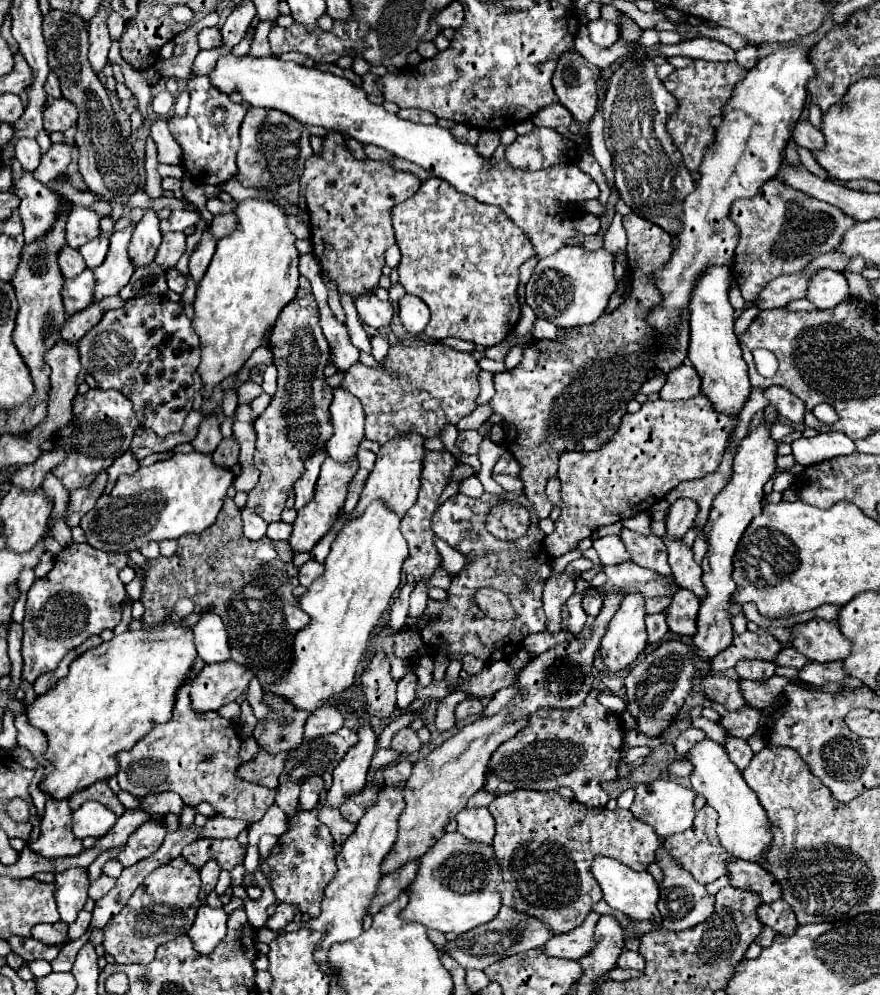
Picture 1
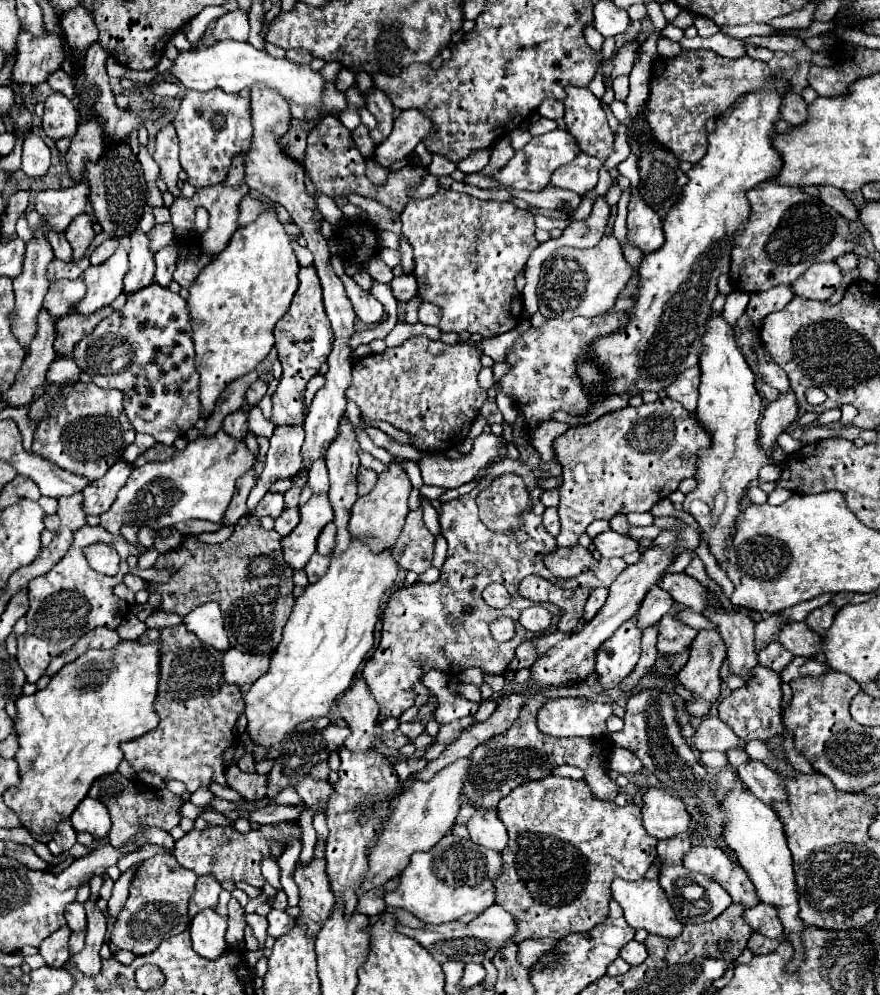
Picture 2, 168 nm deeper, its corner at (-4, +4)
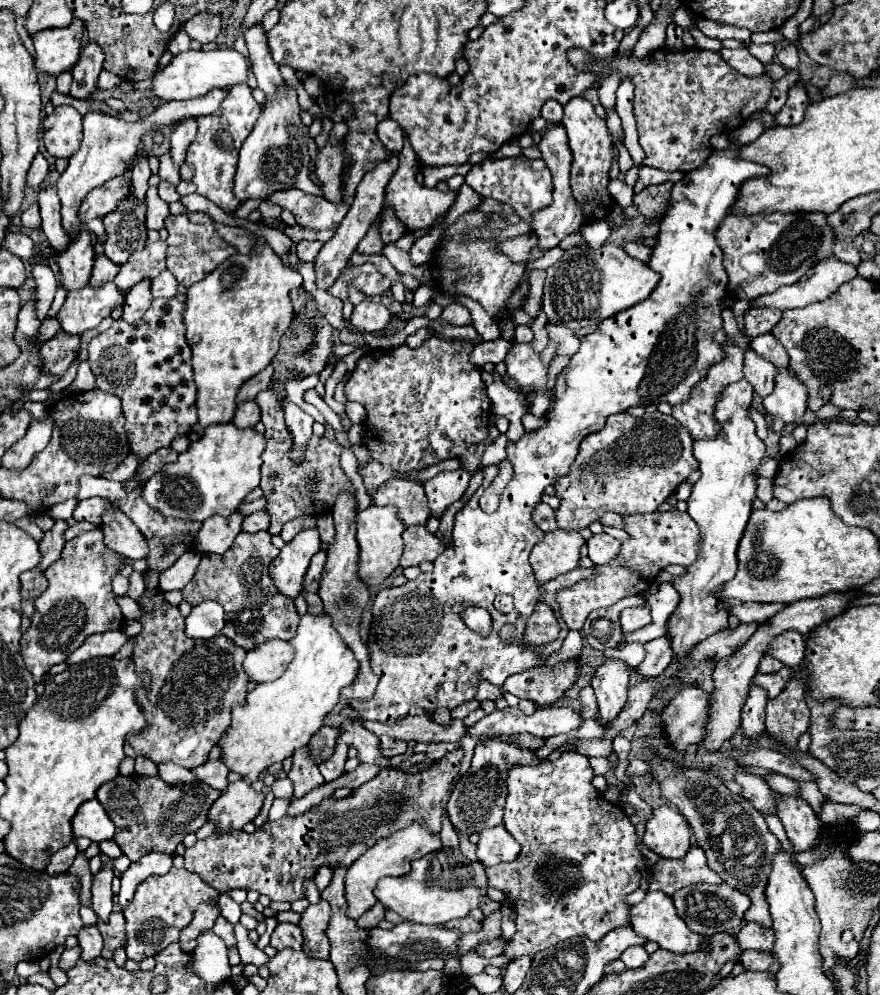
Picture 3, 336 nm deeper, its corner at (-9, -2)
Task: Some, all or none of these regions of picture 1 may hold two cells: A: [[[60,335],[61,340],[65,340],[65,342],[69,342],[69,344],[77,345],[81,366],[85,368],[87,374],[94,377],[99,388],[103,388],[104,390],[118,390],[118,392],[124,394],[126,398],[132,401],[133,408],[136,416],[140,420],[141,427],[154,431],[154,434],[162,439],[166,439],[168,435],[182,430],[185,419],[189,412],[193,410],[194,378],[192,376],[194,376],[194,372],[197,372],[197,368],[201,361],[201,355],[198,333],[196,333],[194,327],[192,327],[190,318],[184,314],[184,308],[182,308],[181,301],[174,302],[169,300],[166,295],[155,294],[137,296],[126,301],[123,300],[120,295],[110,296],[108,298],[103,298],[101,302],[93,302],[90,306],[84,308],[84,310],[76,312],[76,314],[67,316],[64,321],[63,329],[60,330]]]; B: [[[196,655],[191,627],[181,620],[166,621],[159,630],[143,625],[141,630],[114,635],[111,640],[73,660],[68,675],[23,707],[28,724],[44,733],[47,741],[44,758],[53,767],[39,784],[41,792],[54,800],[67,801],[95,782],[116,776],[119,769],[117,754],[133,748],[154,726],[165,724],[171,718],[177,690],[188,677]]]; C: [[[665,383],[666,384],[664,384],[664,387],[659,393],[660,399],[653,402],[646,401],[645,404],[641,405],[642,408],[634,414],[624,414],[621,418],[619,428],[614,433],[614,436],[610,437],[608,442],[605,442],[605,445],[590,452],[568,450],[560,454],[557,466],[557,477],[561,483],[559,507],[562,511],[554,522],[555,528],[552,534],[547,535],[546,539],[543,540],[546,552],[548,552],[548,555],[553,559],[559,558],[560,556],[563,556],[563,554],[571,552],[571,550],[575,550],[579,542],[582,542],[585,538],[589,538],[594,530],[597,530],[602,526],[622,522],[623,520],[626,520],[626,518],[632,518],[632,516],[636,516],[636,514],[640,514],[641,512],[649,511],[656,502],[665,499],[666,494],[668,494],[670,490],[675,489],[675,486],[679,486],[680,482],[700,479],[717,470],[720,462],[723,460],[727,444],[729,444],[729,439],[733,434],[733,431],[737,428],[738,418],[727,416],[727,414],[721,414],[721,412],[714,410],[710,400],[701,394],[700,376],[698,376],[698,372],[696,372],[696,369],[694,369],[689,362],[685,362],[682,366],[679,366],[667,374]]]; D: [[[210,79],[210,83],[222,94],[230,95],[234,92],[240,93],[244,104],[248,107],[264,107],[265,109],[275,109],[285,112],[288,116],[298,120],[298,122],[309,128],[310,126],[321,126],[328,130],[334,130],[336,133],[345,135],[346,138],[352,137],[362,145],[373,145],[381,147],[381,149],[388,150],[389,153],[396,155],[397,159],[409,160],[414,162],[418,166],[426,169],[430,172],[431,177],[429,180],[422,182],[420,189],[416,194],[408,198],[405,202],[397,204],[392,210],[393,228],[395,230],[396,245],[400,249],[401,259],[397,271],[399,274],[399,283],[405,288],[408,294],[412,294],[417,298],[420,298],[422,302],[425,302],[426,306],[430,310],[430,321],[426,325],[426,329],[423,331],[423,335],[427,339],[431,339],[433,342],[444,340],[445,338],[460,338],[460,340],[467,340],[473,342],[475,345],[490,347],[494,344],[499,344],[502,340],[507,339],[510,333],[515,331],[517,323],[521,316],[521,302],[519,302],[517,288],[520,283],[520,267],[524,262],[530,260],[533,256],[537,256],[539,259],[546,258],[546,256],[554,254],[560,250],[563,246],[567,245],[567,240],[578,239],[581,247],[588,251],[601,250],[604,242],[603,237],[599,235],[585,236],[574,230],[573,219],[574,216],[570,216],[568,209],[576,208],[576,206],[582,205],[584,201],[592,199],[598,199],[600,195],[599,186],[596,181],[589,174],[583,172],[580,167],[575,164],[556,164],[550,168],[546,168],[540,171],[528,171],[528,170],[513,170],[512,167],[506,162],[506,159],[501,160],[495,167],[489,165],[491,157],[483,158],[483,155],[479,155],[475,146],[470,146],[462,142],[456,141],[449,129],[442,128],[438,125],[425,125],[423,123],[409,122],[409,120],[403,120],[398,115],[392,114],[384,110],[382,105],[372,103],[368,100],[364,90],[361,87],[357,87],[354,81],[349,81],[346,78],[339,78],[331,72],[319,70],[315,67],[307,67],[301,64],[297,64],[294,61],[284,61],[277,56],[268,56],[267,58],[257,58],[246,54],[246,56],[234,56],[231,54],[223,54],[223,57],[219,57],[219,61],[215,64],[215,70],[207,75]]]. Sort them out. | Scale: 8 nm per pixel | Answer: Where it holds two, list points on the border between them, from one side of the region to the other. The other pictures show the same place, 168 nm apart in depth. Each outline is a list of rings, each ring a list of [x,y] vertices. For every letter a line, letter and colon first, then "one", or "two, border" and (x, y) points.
A: two, border (125, 301), (120, 307), (110, 309), (77, 344)
B: one
C: two, border (700, 394), (697, 393), (693, 397), (686, 399), (660, 399)
D: two, border (431, 177), (439, 177), (455, 189), (483, 203), (497, 205), (526, 234), (537, 255)

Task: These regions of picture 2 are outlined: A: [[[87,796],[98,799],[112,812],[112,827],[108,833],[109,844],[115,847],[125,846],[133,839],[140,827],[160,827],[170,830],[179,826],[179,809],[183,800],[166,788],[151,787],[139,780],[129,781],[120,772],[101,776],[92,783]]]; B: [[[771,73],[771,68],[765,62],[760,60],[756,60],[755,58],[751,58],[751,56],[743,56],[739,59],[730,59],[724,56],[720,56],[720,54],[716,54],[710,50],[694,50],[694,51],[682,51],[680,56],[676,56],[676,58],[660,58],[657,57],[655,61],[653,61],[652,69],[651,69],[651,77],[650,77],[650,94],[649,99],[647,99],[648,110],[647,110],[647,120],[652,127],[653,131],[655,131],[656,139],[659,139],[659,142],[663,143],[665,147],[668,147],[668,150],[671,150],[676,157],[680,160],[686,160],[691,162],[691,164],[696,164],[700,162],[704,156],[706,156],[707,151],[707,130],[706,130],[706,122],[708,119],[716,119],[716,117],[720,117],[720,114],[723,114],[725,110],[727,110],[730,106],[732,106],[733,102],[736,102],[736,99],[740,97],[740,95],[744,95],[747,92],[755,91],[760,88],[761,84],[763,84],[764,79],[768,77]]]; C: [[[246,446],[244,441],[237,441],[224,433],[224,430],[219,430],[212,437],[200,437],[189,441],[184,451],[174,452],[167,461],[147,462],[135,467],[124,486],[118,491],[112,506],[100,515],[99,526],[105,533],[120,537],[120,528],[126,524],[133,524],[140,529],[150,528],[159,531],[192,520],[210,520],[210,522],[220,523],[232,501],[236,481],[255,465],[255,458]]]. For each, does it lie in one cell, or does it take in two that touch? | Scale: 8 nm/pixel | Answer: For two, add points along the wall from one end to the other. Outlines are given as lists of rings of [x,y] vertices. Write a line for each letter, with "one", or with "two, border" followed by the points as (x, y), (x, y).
A: one
B: one
C: one

